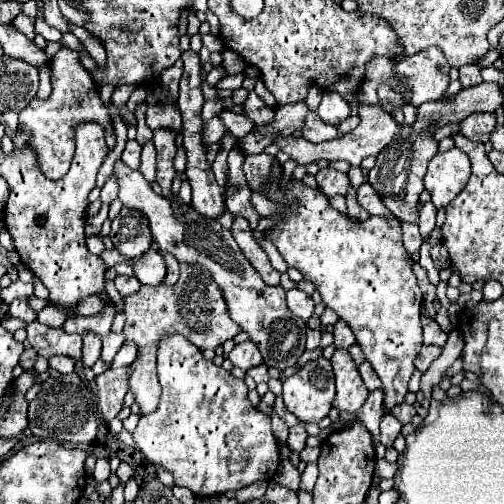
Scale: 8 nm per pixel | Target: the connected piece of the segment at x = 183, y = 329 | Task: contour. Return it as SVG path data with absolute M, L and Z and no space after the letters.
M184 262L180 264L178 284L142 286L134 296L126 296L124 316L126 316L124 336L126 340L134 340L140 352L140 358L136 358L130 364L132 366L130 392L136 394L136 402L140 404L142 414L150 414L158 406L160 384L158 384L158 372L156 372L156 352L164 336L182 334L200 350L206 350L206 348L214 350L216 346L224 344L226 340L232 340L240 332L238 324L230 318L222 290L212 280L212 276L198 264L184 264Z

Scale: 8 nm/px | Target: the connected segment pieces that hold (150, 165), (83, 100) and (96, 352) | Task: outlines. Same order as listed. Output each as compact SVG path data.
M152 142L144 144L142 148L142 162L140 162L140 168L142 176L148 180L148 182L156 182L156 148L152 146Z
M62 46L52 60L52 88L54 90L48 100L42 102L34 98L30 106L20 112L20 126L22 126L22 132L32 132L32 138L28 144L36 150L42 172L50 180L60 180L68 172L72 154L74 154L74 130L72 128L88 120L94 120L100 124L100 118L102 118L102 126L110 130L110 120L108 120L106 108L100 102L98 90L94 82L90 80L90 74L78 62L78 52L66 46Z
M86 332L86 336L84 336L82 366L84 366L84 368L94 366L94 362L100 358L100 350L102 350L102 340L100 340L100 336L94 334L94 332Z

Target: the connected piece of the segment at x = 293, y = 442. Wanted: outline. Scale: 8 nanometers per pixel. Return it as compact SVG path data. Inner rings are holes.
M296 424L290 428L290 436L288 436L288 446L296 452L302 452L306 448L306 438L308 438L308 432L304 428L304 424Z

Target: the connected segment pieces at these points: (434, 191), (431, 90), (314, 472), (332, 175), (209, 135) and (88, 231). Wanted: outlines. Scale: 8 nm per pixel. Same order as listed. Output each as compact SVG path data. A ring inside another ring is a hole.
M452 148L448 152L438 152L430 164L424 178L424 186L430 192L431 201L436 208L446 208L466 186L470 178L468 156Z
M426 48L414 56L396 64L398 78L402 78L412 88L412 104L420 106L422 102L440 100L446 92L450 64L444 58L440 48Z
M308 464L304 474L302 474L302 482L300 482L300 490L312 490L314 484L316 484L316 478L318 478L318 468L316 464Z
M324 168L324 170L320 170L318 176L316 176L316 182L318 182L318 188L320 188L328 198L332 198L332 196L336 196L336 194L342 194L342 196L344 196L346 190L348 190L348 186L350 186L348 176L342 174L342 172L338 172L338 170L334 170L334 168Z
M218 116L212 118L210 122L206 122L206 126L204 126L204 134L202 134L202 142L204 142L204 146L210 146L210 144L220 142L220 138L224 136L224 132L226 132L226 128L224 128L224 124L222 124L222 120L220 120Z
M104 203L100 208L99 213L94 218L87 218L85 226L85 235L99 235L103 222L108 218L110 204Z

